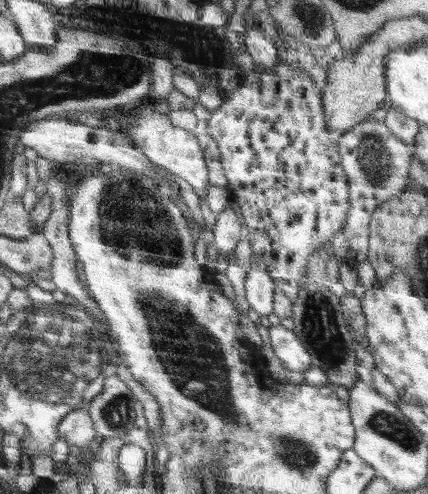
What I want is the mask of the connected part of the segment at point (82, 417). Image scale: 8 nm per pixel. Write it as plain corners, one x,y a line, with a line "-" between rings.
76,409
61,425
61,437
77,447
88,446
97,434
89,409

